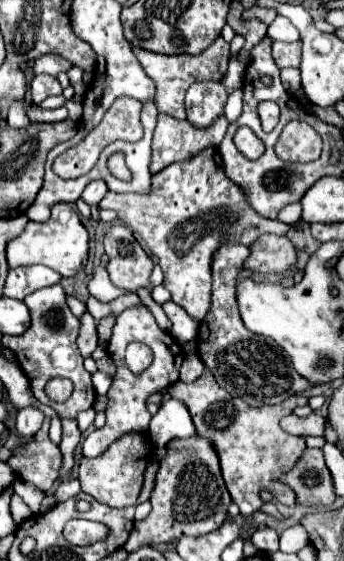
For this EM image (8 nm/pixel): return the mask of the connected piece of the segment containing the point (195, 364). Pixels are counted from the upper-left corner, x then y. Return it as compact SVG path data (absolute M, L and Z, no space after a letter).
M186 355L180 368L179 380L191 383L198 379L203 371L204 365L198 355Z

